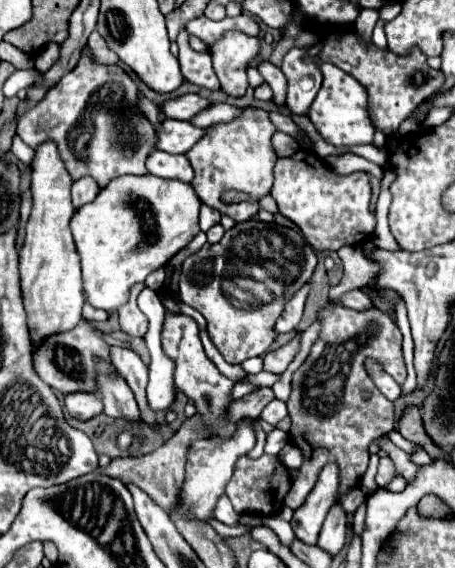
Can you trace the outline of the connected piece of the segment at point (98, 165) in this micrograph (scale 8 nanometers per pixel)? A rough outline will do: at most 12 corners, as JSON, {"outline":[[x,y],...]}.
{"outline":[[81,63],[19,117],[71,179],[147,175],[157,131],[117,65]]}

